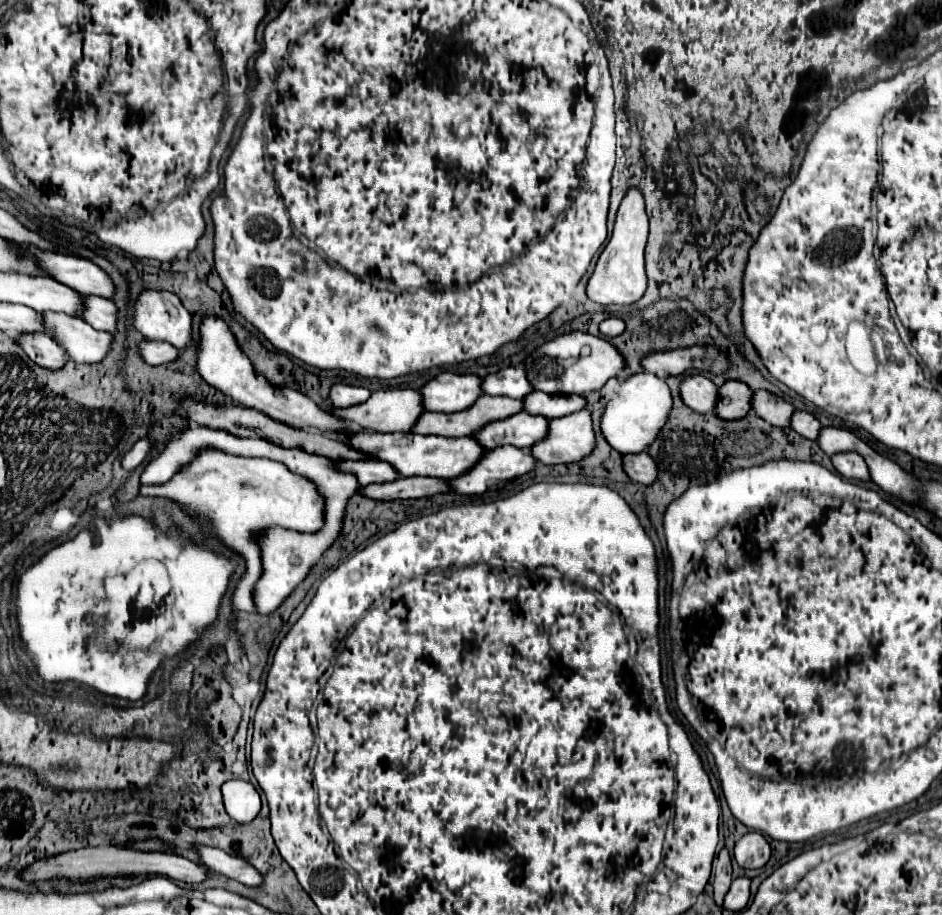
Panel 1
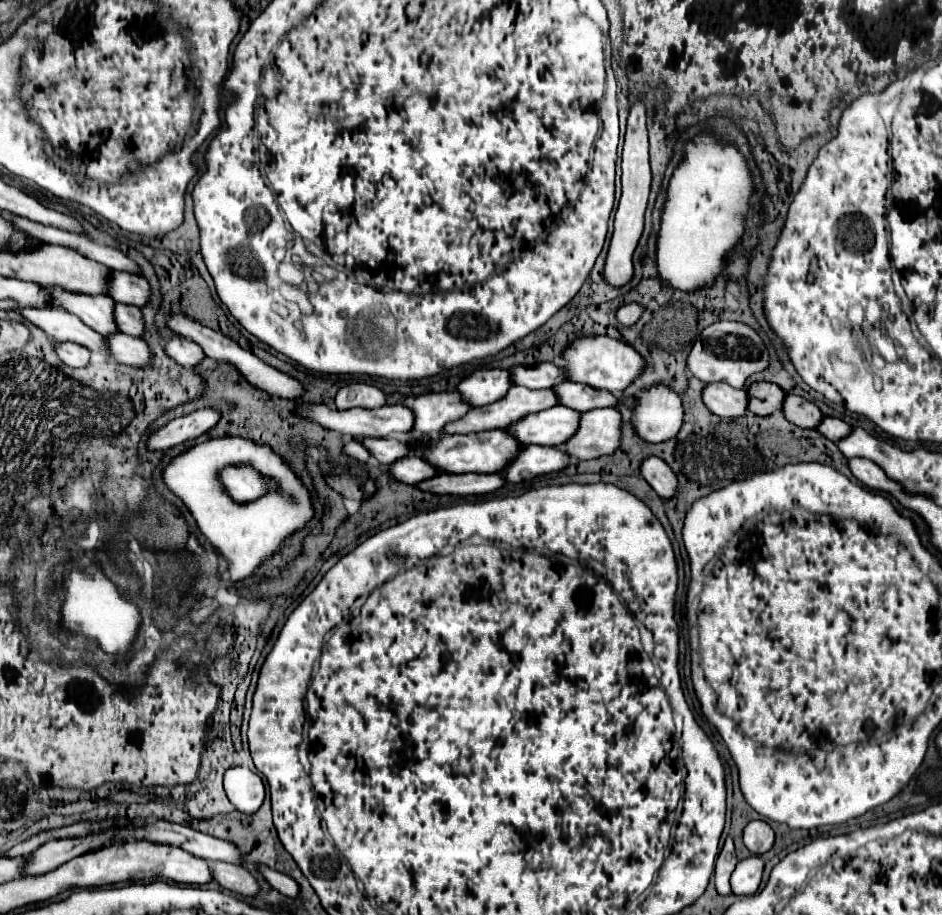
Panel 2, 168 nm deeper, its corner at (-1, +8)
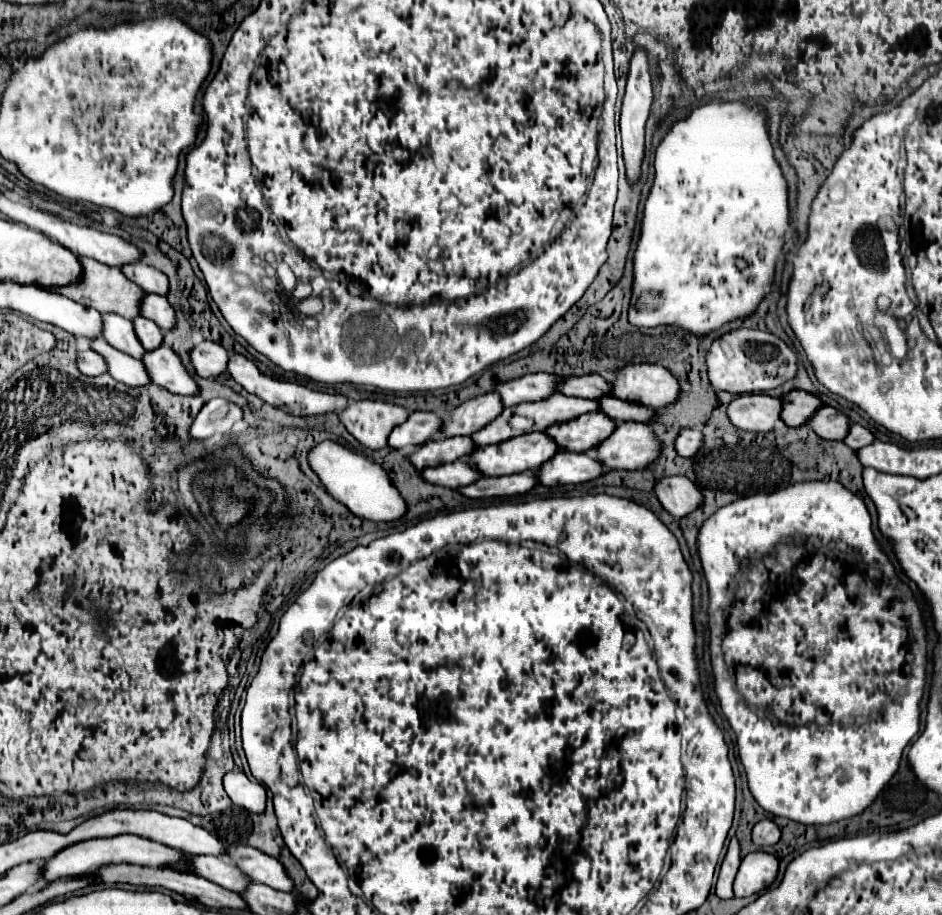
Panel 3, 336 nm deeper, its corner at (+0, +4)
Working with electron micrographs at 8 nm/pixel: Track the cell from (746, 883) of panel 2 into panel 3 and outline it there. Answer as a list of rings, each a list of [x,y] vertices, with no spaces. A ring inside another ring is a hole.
[[[766,852],[748,854],[734,880],[734,896],[752,896],[772,884],[778,874],[778,858]]]

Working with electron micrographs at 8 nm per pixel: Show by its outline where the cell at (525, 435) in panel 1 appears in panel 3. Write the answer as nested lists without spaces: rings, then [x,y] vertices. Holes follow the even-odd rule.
[[[588,412],[578,416],[576,420],[568,420],[562,424],[552,424],[546,428],[546,436],[552,438],[558,448],[570,452],[586,452],[592,450],[594,444],[600,444],[614,430],[614,420],[610,420],[604,412]]]

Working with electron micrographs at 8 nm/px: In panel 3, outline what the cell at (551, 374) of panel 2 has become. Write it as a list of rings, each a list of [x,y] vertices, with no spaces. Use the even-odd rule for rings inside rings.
[[[596,374],[566,376],[562,380],[562,384],[558,384],[556,390],[562,392],[564,396],[578,396],[578,398],[596,400],[598,396],[610,392],[610,384],[608,384],[608,380],[604,380],[602,376],[596,376]]]

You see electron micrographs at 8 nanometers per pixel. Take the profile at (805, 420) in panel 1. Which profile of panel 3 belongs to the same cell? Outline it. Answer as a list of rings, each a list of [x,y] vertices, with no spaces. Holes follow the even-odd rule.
[[[850,424],[850,430],[846,434],[846,438],[842,440],[846,446],[850,446],[852,450],[858,450],[858,448],[864,448],[866,444],[872,444],[874,436],[860,424]]]

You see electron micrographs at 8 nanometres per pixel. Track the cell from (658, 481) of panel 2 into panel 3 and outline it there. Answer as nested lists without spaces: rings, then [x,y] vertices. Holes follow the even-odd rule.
[[[664,476],[656,480],[654,492],[660,504],[674,516],[682,518],[702,504],[702,496],[698,496],[698,488],[684,476]]]

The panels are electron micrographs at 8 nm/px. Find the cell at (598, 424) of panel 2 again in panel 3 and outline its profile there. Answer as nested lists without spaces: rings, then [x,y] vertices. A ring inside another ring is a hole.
[[[618,422],[614,432],[592,450],[592,456],[598,458],[606,470],[636,470],[654,462],[658,452],[660,444],[648,424]]]

